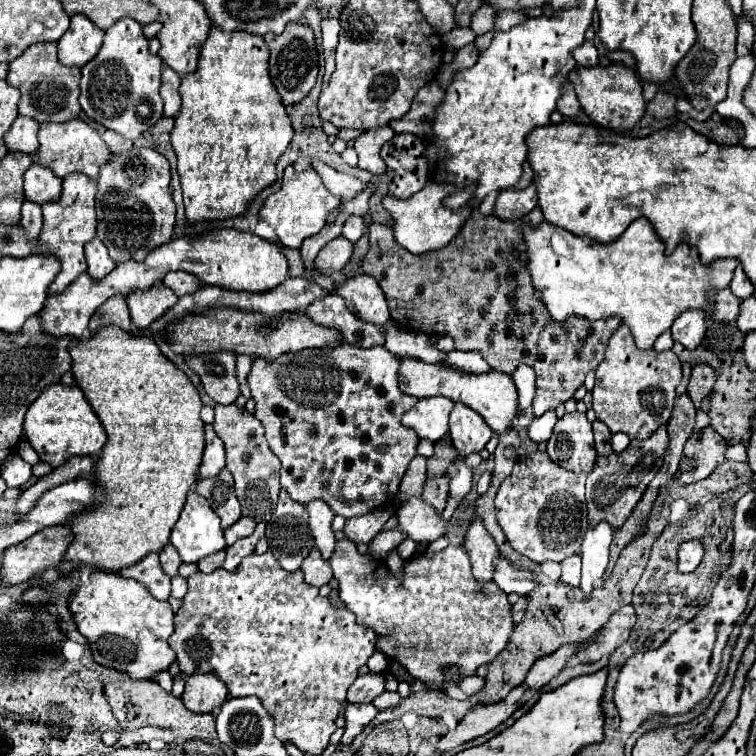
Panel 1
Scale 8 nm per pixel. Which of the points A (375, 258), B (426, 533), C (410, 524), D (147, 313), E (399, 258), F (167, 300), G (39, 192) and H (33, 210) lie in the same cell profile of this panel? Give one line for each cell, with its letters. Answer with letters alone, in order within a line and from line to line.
A E
B C
D F
G
H

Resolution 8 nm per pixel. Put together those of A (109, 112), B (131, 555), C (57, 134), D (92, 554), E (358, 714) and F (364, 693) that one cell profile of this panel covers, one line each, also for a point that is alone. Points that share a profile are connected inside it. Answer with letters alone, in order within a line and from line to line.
A
B D
C
E
F

